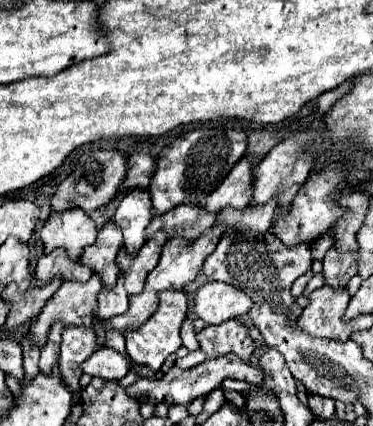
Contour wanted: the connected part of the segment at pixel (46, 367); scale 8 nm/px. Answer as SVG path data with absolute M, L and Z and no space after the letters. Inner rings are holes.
M55 323L55 327L51 327L51 335L49 335L49 339L47 339L47 345L41 349L39 369L41 369L43 375L49 375L49 373L53 371L53 367L59 363L61 331L63 331L63 327L59 327L59 323Z

